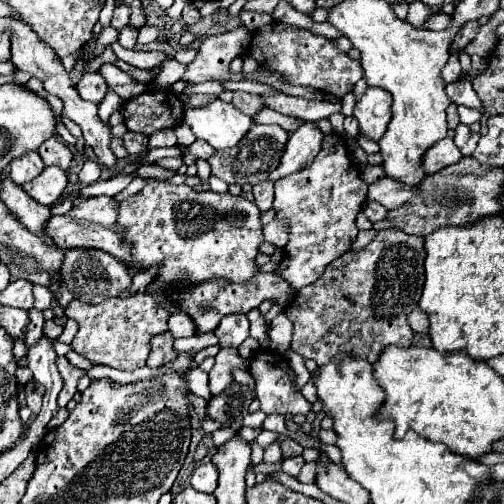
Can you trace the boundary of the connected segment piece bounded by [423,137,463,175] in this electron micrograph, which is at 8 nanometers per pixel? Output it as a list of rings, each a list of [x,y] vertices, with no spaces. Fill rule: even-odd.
[[[445,137],[443,141],[439,141],[439,145],[433,145],[427,151],[427,157],[423,157],[423,169],[427,169],[427,175],[431,175],[447,165],[457,163],[459,159],[463,159],[463,153],[457,149],[451,137]]]

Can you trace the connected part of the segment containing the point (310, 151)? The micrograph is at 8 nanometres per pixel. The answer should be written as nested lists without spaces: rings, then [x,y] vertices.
[[[313,121],[303,123],[293,135],[289,135],[281,163],[269,175],[269,181],[285,179],[287,175],[307,167],[313,161],[313,157],[319,153],[321,141],[323,141],[323,133],[317,129],[317,125]]]

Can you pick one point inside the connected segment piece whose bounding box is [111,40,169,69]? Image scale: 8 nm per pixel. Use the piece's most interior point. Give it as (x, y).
(143, 59)

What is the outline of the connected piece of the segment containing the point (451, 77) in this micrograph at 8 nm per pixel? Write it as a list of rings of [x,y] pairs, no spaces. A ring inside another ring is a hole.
[[[452,53],[450,58],[442,70],[443,80],[449,84],[456,82],[460,77],[462,68],[459,62],[459,56],[456,53]]]

